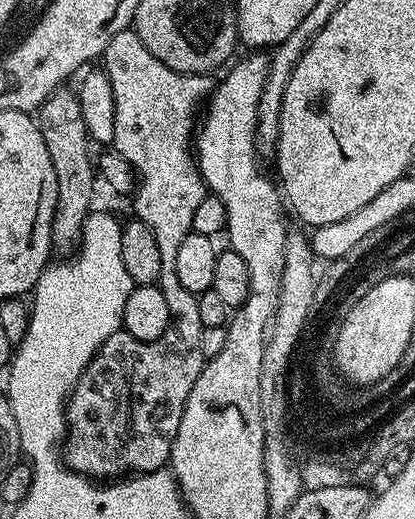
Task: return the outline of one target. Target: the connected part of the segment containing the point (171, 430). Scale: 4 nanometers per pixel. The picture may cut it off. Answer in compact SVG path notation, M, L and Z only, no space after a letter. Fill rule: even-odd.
M131 28L117 32L117 36L113 36L113 40L109 40L109 44L103 49L101 55L101 69L109 76L109 82L113 88L113 104L115 105L113 150L114 153L121 155L131 165L136 175L138 175L137 189L133 194L133 199L135 198L134 217L138 221L144 222L153 232L153 237L157 240L157 248L161 251L161 276L157 285L161 292L165 292L165 304L169 304L169 312L171 313L171 322L167 325L166 332L157 340L146 344L127 344L131 346L115 346L116 344L100 346L99 351L91 358L91 363L84 368L83 375L71 387L71 393L65 407L67 433L61 443L61 457L66 462L67 469L76 470L78 474L84 474L86 478L92 480L118 480L124 476L148 474L154 470L162 470L168 465L171 449L173 448L173 440L177 436L177 428L181 424L181 416L187 407L189 392L193 392L193 384L197 384L197 376L203 371L205 365L205 359L201 352L203 325L201 324L201 311L197 309L199 299L193 292L189 292L183 287L181 280L177 280L177 252L181 248L181 243L185 241L185 236L192 234L191 225L193 224L193 215L197 213L197 208L201 205L201 200L207 197L209 193L206 184L203 183L202 176L199 175L199 163L193 157L193 131L197 126L197 115L200 113L205 99L213 89L213 82L210 82L212 79L208 75L182 74L165 64L161 64L161 60L157 60L157 56L153 56L153 52L149 52L149 48L145 48L145 44L141 44L141 40L136 36L134 29Z

